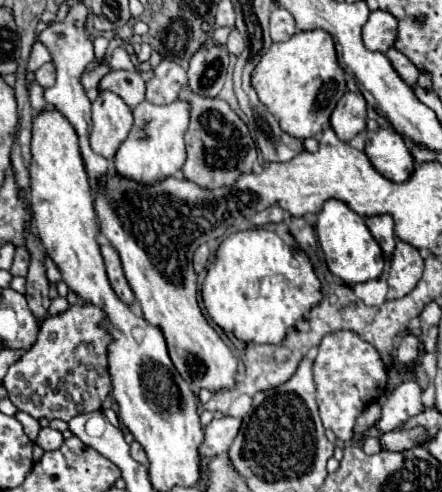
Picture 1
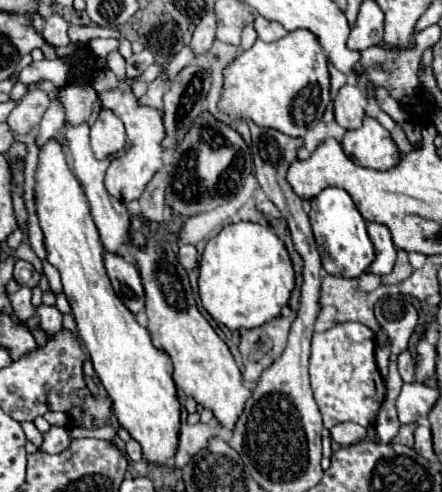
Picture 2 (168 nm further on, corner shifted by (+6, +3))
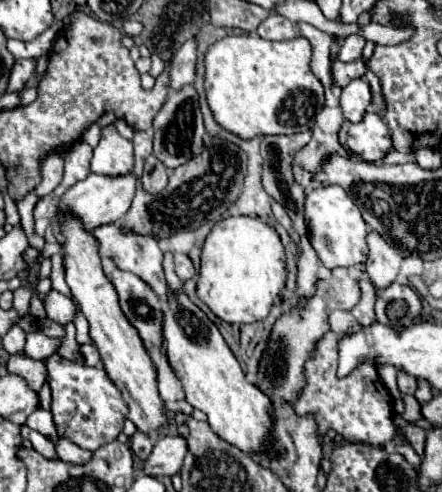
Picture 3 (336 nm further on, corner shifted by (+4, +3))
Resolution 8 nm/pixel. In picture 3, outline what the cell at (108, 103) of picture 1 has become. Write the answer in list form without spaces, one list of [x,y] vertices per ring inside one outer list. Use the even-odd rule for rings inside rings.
[[[114,125],[102,127],[102,137],[92,157],[92,171],[100,175],[130,173],[134,167],[132,143],[124,139]]]

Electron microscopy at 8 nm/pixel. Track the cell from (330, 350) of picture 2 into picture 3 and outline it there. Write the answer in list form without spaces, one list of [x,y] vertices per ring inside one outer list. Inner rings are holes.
[[[352,325],[346,333],[334,333],[328,331],[320,341],[316,341],[316,347],[312,351],[312,357],[304,363],[304,381],[306,385],[300,389],[298,399],[294,401],[294,411],[298,415],[312,413],[318,419],[318,433],[324,435],[328,429],[334,429],[340,433],[346,441],[356,443],[370,443],[376,447],[382,447],[386,441],[390,441],[396,435],[394,427],[394,399],[388,393],[386,385],[378,377],[378,371],[370,359],[364,359],[354,367],[354,371],[346,377],[338,377],[338,341],[346,335],[358,333],[362,325]]]

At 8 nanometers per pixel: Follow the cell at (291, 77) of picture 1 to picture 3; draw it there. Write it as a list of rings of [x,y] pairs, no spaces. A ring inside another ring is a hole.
[[[230,35],[206,53],[206,99],[214,119],[230,133],[252,139],[256,135],[294,135],[308,131],[314,115],[324,107],[324,85],[310,69],[312,45],[298,35],[288,41],[268,41],[250,35]]]

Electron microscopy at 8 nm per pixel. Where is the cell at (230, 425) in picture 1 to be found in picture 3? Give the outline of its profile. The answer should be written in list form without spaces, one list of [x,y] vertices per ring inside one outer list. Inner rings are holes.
[[[164,435],[154,445],[150,457],[146,459],[146,475],[176,475],[182,469],[184,457],[188,453],[188,443],[182,435]]]

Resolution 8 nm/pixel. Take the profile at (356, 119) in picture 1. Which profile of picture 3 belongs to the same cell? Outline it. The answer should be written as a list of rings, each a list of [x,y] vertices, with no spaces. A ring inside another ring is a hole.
[[[364,79],[350,81],[340,93],[342,115],[344,115],[344,119],[348,119],[352,123],[362,121],[370,103],[372,103],[370,87],[368,87],[368,81],[364,81]]]

